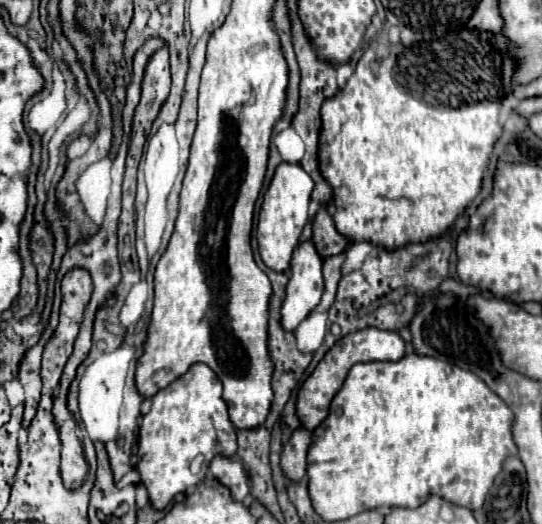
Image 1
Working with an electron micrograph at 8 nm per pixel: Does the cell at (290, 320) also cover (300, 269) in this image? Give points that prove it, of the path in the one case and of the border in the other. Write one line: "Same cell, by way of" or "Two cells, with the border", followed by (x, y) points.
Same cell, by way of (302, 294)

